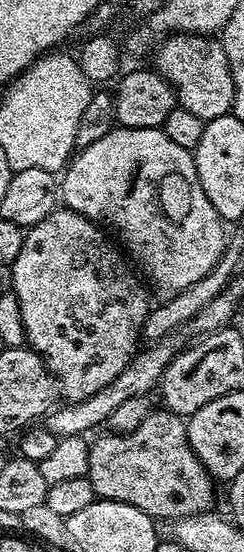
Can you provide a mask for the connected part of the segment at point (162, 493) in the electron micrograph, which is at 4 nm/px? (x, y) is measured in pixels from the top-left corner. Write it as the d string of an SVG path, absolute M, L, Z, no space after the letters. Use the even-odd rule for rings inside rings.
M165 407L159 410L152 411L136 431L107 432L91 444L88 478L95 494L104 501L132 503L155 519L209 513L215 508L216 482L188 443L186 421Z

